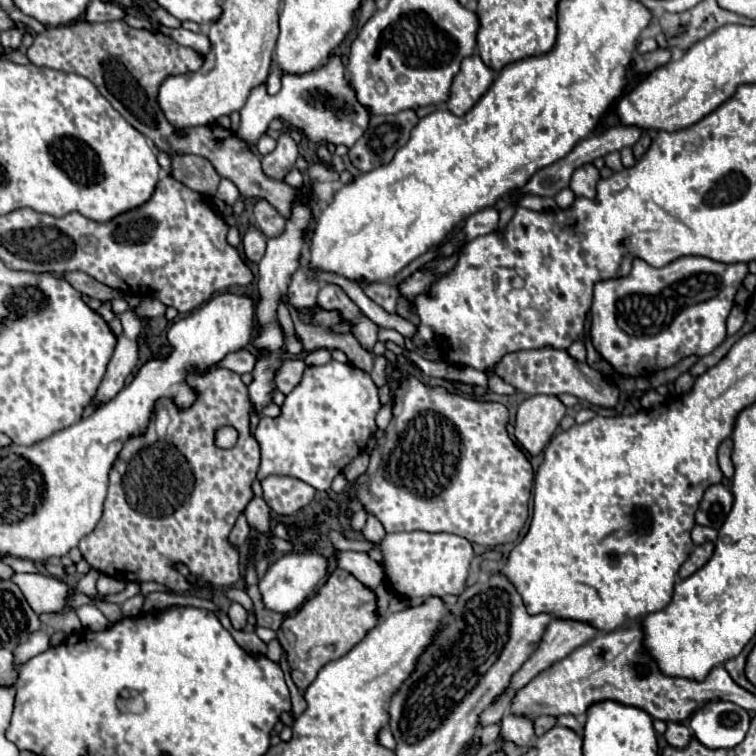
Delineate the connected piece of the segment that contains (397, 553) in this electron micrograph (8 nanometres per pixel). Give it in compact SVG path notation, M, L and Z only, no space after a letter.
M393 532L385 534L383 540L375 544L383 554L379 566L385 574L389 588L405 600L429 598L429 596L459 596L465 590L469 576L469 564L473 560L473 546L467 538L447 534L447 532Z

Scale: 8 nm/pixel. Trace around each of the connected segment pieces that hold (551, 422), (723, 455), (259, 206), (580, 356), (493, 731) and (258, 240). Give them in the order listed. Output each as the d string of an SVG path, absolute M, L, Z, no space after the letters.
M531 396L517 410L515 436L523 448L535 456L551 440L561 418L567 414L565 404L557 396Z
M723 440L723 444L719 446L719 466L721 472L731 478L733 476L733 464L731 464L731 440Z
M259 200L259 202L255 204L253 222L255 222L255 226L257 226L267 238L279 236L279 232L283 232L283 228L285 228L285 218L283 218L267 200Z
M582 340L575 341L568 349L568 354L575 358L578 362L584 362L586 360L586 347Z
M489 724L481 730L481 746L487 746L491 744L493 740L497 740L499 736L499 724Z
M249 226L247 234L243 236L243 250L245 250L245 258L253 264L257 264L263 254L265 254L265 246L267 246L267 238L255 228L255 226Z

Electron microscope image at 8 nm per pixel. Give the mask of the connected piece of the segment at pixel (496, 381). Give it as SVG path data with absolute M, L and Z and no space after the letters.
M485 372L487 374L487 386L491 388L491 390L495 390L497 394L513 394L513 392L517 392L513 386L509 386L509 384L505 384L499 376L495 376L493 372Z

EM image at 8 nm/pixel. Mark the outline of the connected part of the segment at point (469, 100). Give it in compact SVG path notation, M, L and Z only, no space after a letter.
M477 54L465 58L461 62L459 74L453 80L451 98L447 100L447 108L453 114L463 116L487 92L491 82L493 82L493 70L487 68Z

